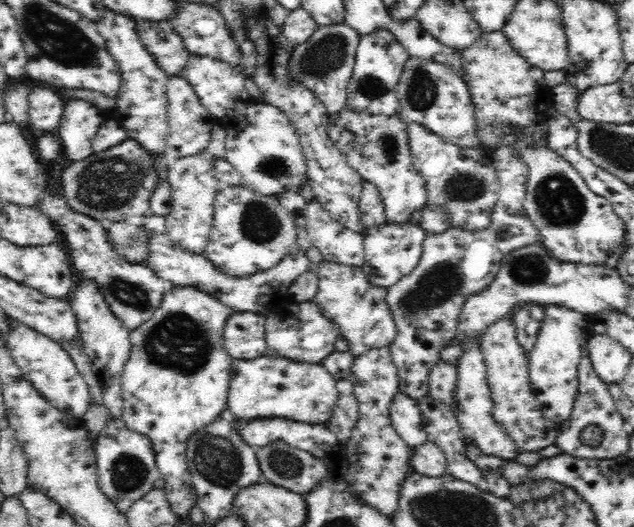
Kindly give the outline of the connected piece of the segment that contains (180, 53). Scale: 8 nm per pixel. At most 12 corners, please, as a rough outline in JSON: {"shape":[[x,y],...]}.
{"shape":[[135,19],[138,38],[168,78],[191,53],[168,20]]}

